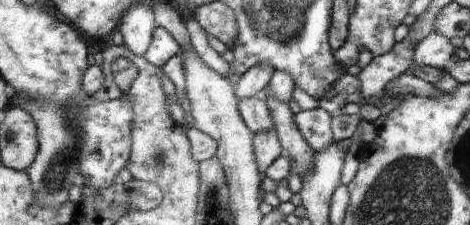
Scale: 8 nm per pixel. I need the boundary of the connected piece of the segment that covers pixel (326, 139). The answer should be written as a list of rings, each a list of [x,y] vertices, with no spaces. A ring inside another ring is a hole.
[[[321,108],[298,111],[294,117],[297,129],[314,152],[327,149],[333,141],[331,117]]]

